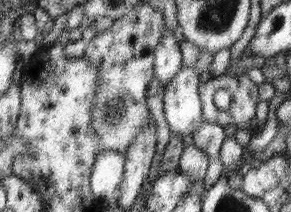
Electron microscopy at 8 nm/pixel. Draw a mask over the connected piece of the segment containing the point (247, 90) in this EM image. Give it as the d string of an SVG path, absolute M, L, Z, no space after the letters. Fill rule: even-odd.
M245 74L233 76L231 79L210 79L207 83L201 83L199 96L204 121L217 123L223 127L233 123L237 127L247 128L252 133L260 129L261 126L254 130L247 125L256 117L256 107L260 99L258 86ZM219 89L224 89L233 96L227 110L219 111L213 103L213 95Z

